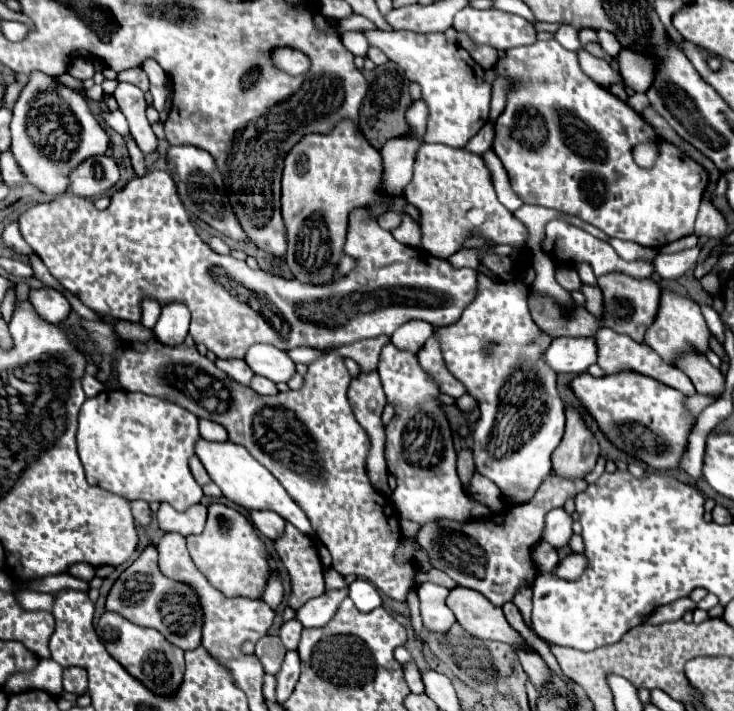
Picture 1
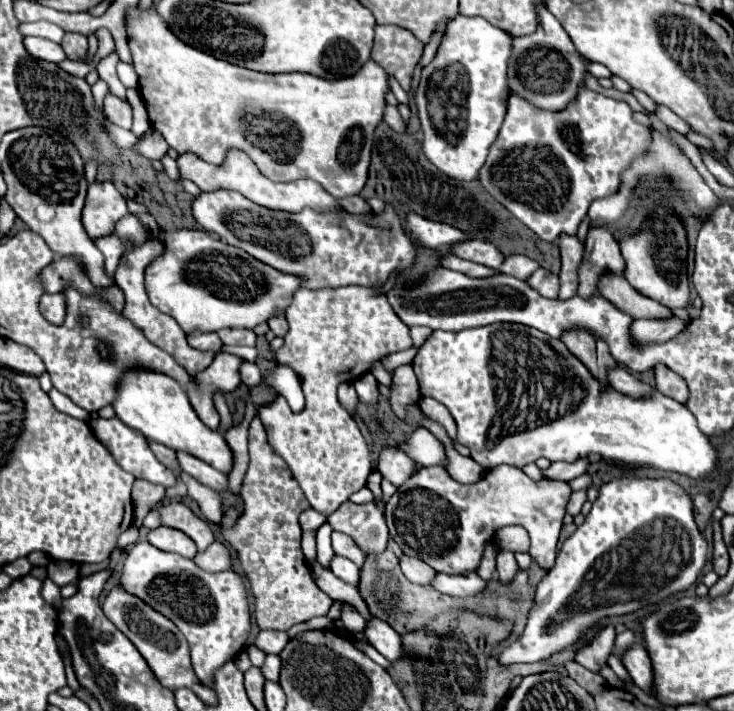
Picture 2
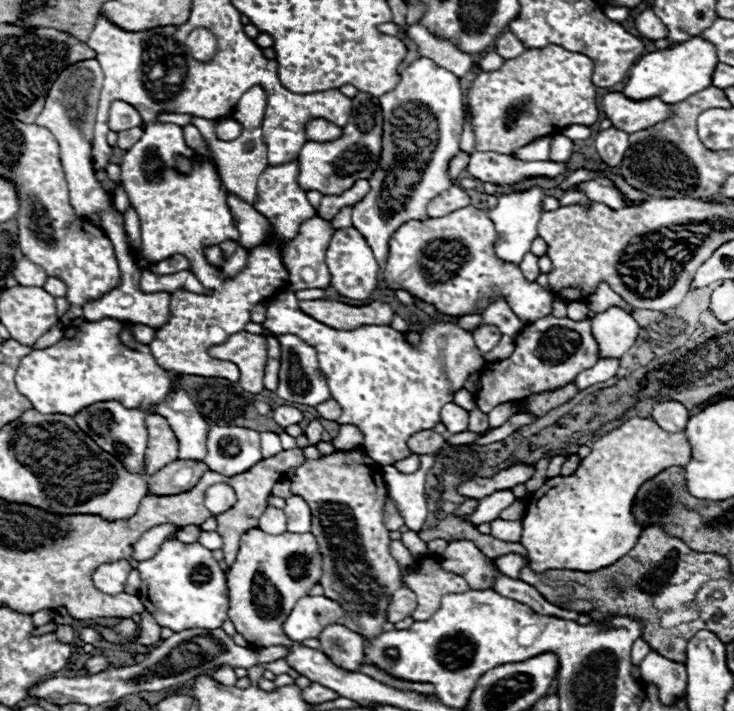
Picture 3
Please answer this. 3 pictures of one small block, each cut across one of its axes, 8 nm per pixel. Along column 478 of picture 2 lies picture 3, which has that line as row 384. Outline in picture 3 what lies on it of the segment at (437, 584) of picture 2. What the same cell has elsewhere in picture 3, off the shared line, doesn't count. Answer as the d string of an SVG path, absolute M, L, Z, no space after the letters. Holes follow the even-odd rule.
M600 358L592 368L586 368L584 372L580 372L576 376L578 390L584 390L584 388L588 388L592 384L606 382L606 380L614 378L618 368L620 368L620 358Z

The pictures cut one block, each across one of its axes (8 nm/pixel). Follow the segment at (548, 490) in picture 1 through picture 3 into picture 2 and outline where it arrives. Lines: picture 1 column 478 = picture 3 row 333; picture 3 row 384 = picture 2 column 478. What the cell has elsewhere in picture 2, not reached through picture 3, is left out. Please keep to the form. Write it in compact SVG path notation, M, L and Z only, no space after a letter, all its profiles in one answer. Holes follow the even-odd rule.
M428 466L398 486L386 502L386 524L404 554L418 556L436 572L446 574L476 570L484 544L494 532L500 526L518 524L530 534L530 556L550 570L556 560L556 542L570 494L568 482L536 482L514 466L496 466L482 480L468 486L454 482L442 466Z

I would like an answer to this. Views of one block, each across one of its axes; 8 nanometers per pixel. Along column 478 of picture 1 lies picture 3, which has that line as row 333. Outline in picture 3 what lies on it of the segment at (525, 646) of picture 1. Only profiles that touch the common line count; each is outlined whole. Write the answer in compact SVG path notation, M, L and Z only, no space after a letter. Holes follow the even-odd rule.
M618 306L608 308L592 318L594 338L600 346L600 356L622 358L636 342L640 326L634 316Z

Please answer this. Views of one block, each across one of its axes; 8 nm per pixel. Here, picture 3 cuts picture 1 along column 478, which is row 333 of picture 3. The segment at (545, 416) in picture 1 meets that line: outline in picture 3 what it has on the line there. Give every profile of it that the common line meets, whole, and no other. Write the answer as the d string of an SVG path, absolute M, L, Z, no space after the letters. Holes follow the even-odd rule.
M286 290L272 300L268 300L268 314L264 326L272 334L296 334L302 336L306 344L310 344L318 354L318 366L322 376L330 388L332 398L340 404L342 414L336 420L338 424L354 424L364 434L364 450L366 454L380 466L390 466L396 460L410 456L406 446L408 438L422 430L432 430L440 422L440 410L444 404L454 400L454 392L464 388L464 382L470 374L480 372L484 368L484 358L480 356L474 336L470 330L458 326L462 316L454 316L446 322L432 322L420 330L420 344L410 346L406 342L408 332L398 332L390 326L360 326L356 330L336 330L330 328L310 316L306 316L298 308L298 298L294 292Z

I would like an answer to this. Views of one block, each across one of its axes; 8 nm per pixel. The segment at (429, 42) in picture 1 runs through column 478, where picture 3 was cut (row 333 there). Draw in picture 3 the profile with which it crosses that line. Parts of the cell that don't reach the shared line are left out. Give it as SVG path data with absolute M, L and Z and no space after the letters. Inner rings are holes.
M100 320L100 322L86 322L82 328L66 328L64 338L56 342L50 348L44 348L40 352L30 352L16 372L16 384L22 396L26 396L34 408L42 414L68 414L86 408L86 404L94 404L98 400L118 400L126 408L140 408L148 414L146 404L156 404L158 400L164 400L170 380L166 376L166 370L160 368L146 344L140 344L132 338L128 322L116 322L116 320Z

